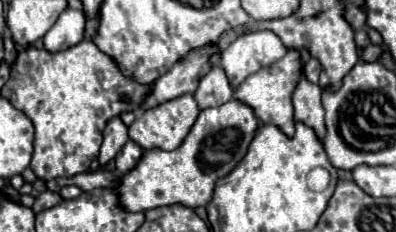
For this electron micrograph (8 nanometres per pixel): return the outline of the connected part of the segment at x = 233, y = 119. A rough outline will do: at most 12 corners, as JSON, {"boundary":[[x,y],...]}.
{"boundary":[[254,110],[198,114],[176,150],[144,152],[114,192],[128,212],[206,206],[246,156]]}

